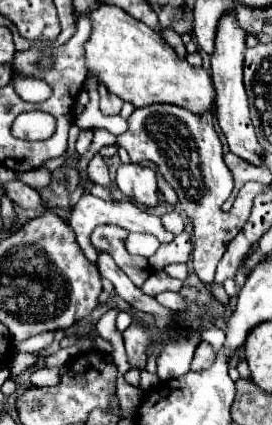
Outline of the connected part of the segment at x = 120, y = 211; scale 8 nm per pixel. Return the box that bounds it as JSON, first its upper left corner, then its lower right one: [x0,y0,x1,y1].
[70,194,174,266]

